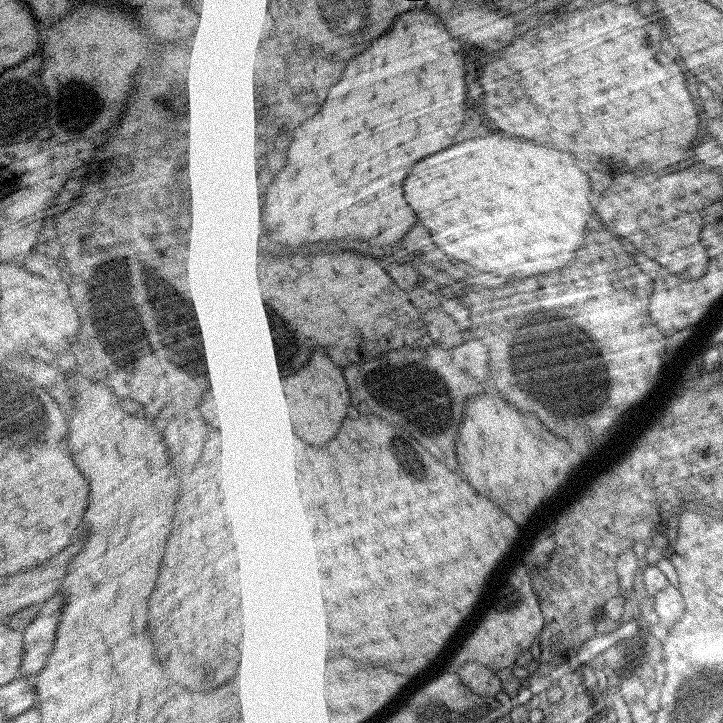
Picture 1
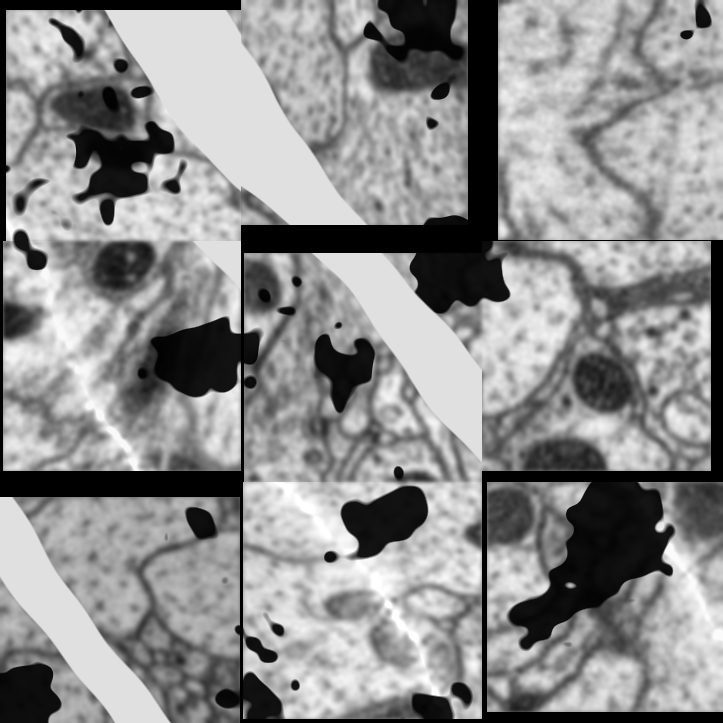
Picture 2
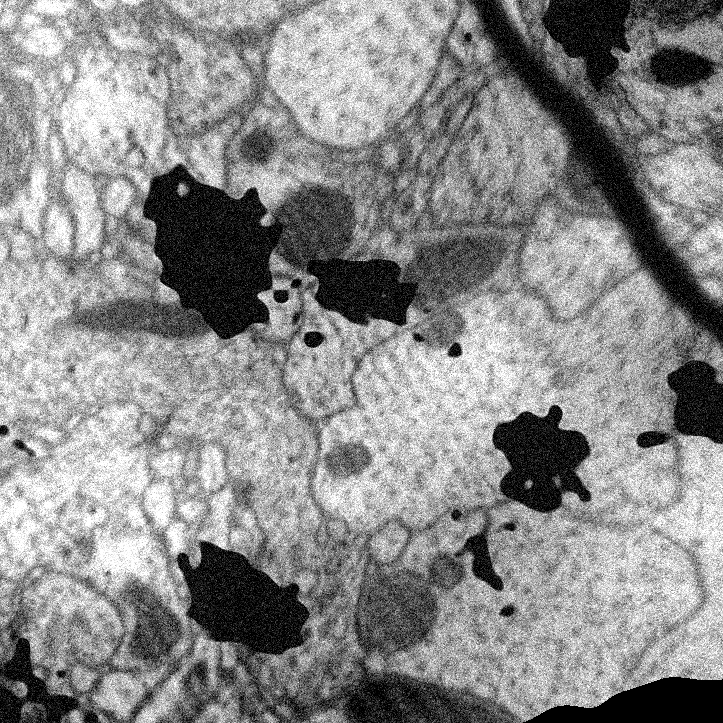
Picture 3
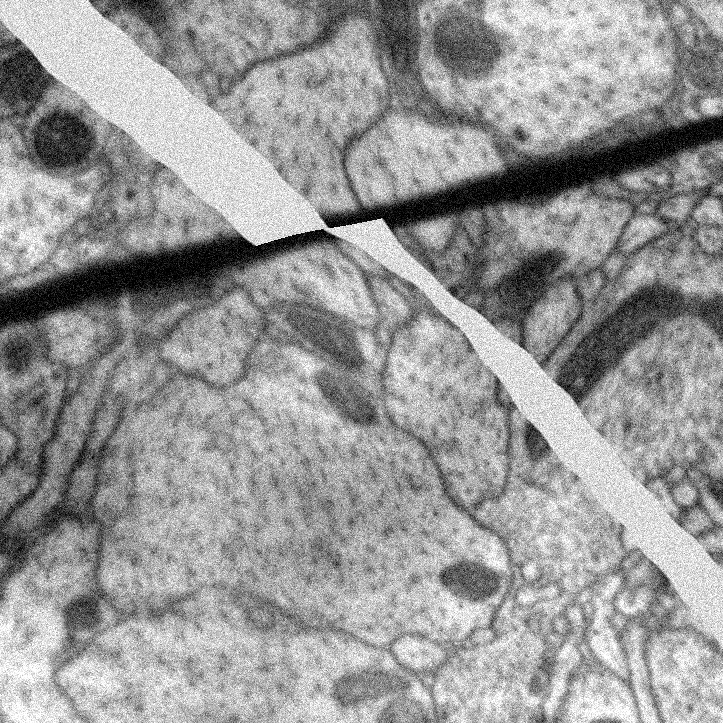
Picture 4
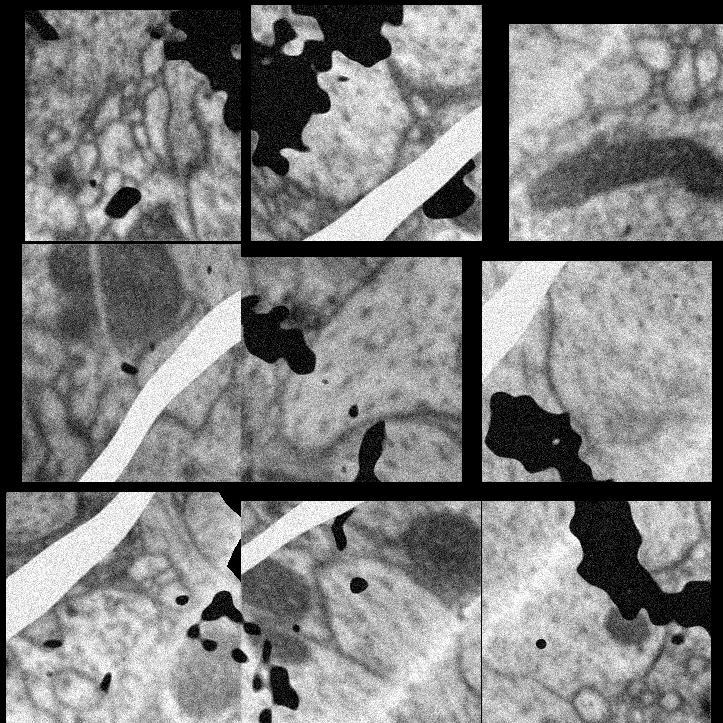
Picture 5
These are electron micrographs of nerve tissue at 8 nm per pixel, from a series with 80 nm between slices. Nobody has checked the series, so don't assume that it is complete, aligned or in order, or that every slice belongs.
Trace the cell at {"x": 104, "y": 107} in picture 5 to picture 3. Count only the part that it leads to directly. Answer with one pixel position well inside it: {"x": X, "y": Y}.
{"x": 212, "y": 472}

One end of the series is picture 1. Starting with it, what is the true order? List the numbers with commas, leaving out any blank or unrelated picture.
1, 3, 5, 2, 4

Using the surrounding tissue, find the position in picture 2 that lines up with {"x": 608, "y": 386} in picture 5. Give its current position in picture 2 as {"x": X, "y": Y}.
{"x": 712, "y": 47}

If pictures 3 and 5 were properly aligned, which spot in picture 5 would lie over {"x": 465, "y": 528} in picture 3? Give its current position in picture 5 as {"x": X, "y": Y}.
{"x": 528, "y": 696}

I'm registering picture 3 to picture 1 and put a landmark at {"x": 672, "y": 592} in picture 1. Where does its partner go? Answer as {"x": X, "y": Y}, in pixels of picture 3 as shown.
{"x": 158, "y": 477}

